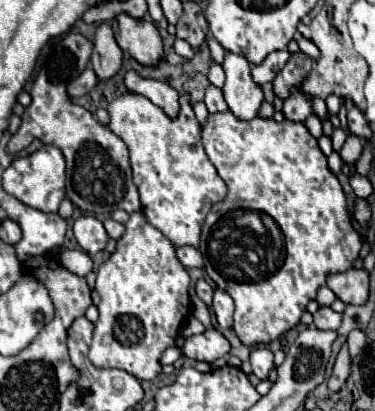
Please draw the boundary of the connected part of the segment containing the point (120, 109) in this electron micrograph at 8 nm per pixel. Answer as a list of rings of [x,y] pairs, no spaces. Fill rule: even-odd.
[[[137,93],[115,99],[107,111],[111,115],[109,129],[129,147],[133,183],[139,189],[147,221],[175,247],[197,247],[201,225],[213,203],[225,199],[227,185],[207,159],[201,145],[201,125],[193,115],[189,97],[181,95],[181,113],[175,121],[171,121],[147,97]]]

